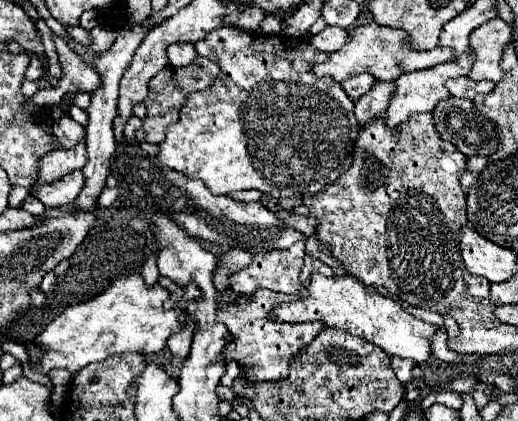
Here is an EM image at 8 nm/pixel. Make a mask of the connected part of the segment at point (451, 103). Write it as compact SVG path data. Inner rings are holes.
M448 97L438 101L438 105L432 111L434 115L434 125L440 133L440 137L448 143L452 143L454 147L458 147L458 151L464 157L472 157L472 155L480 155L490 159L490 155L494 155L500 147L500 135L498 129L492 121L484 119L484 115L480 115L474 107L474 103L470 99L464 97Z

